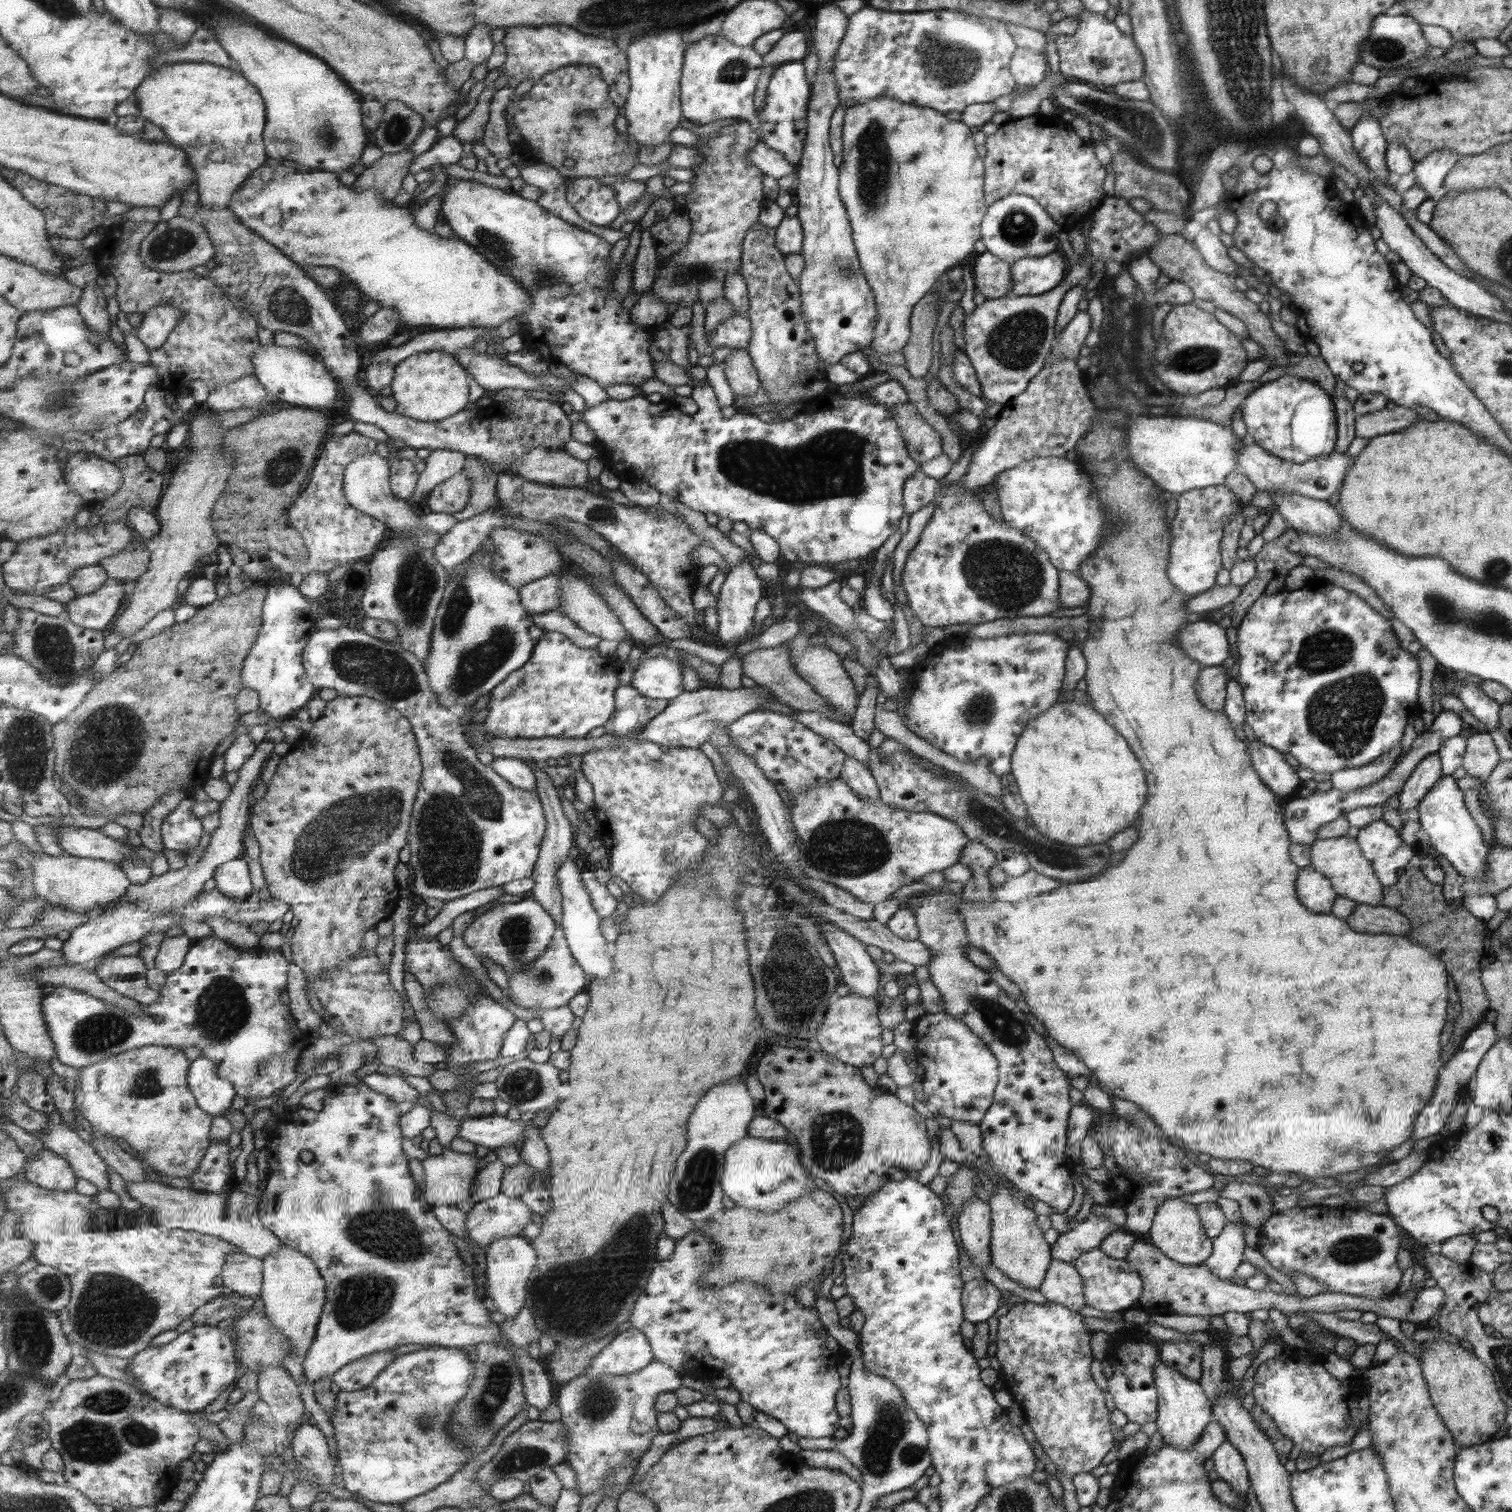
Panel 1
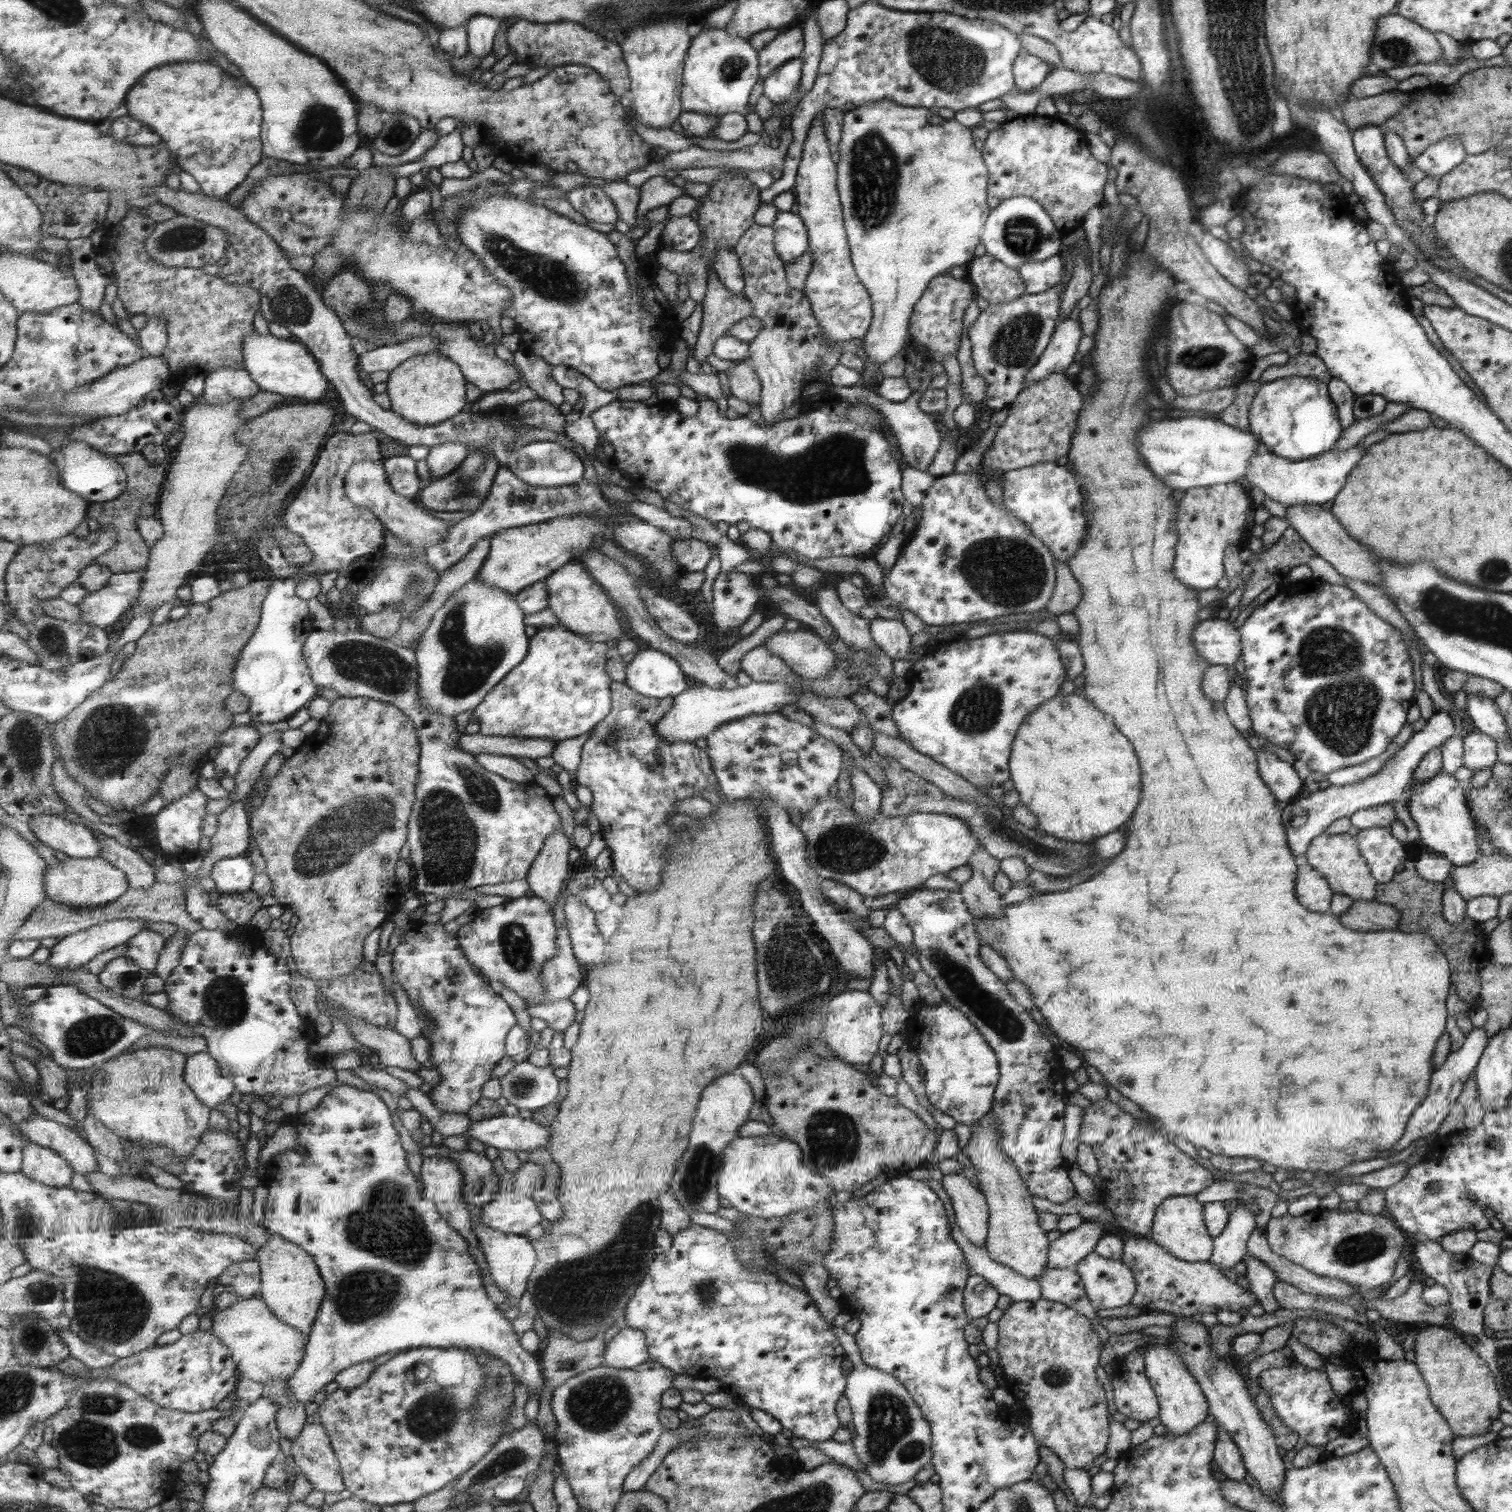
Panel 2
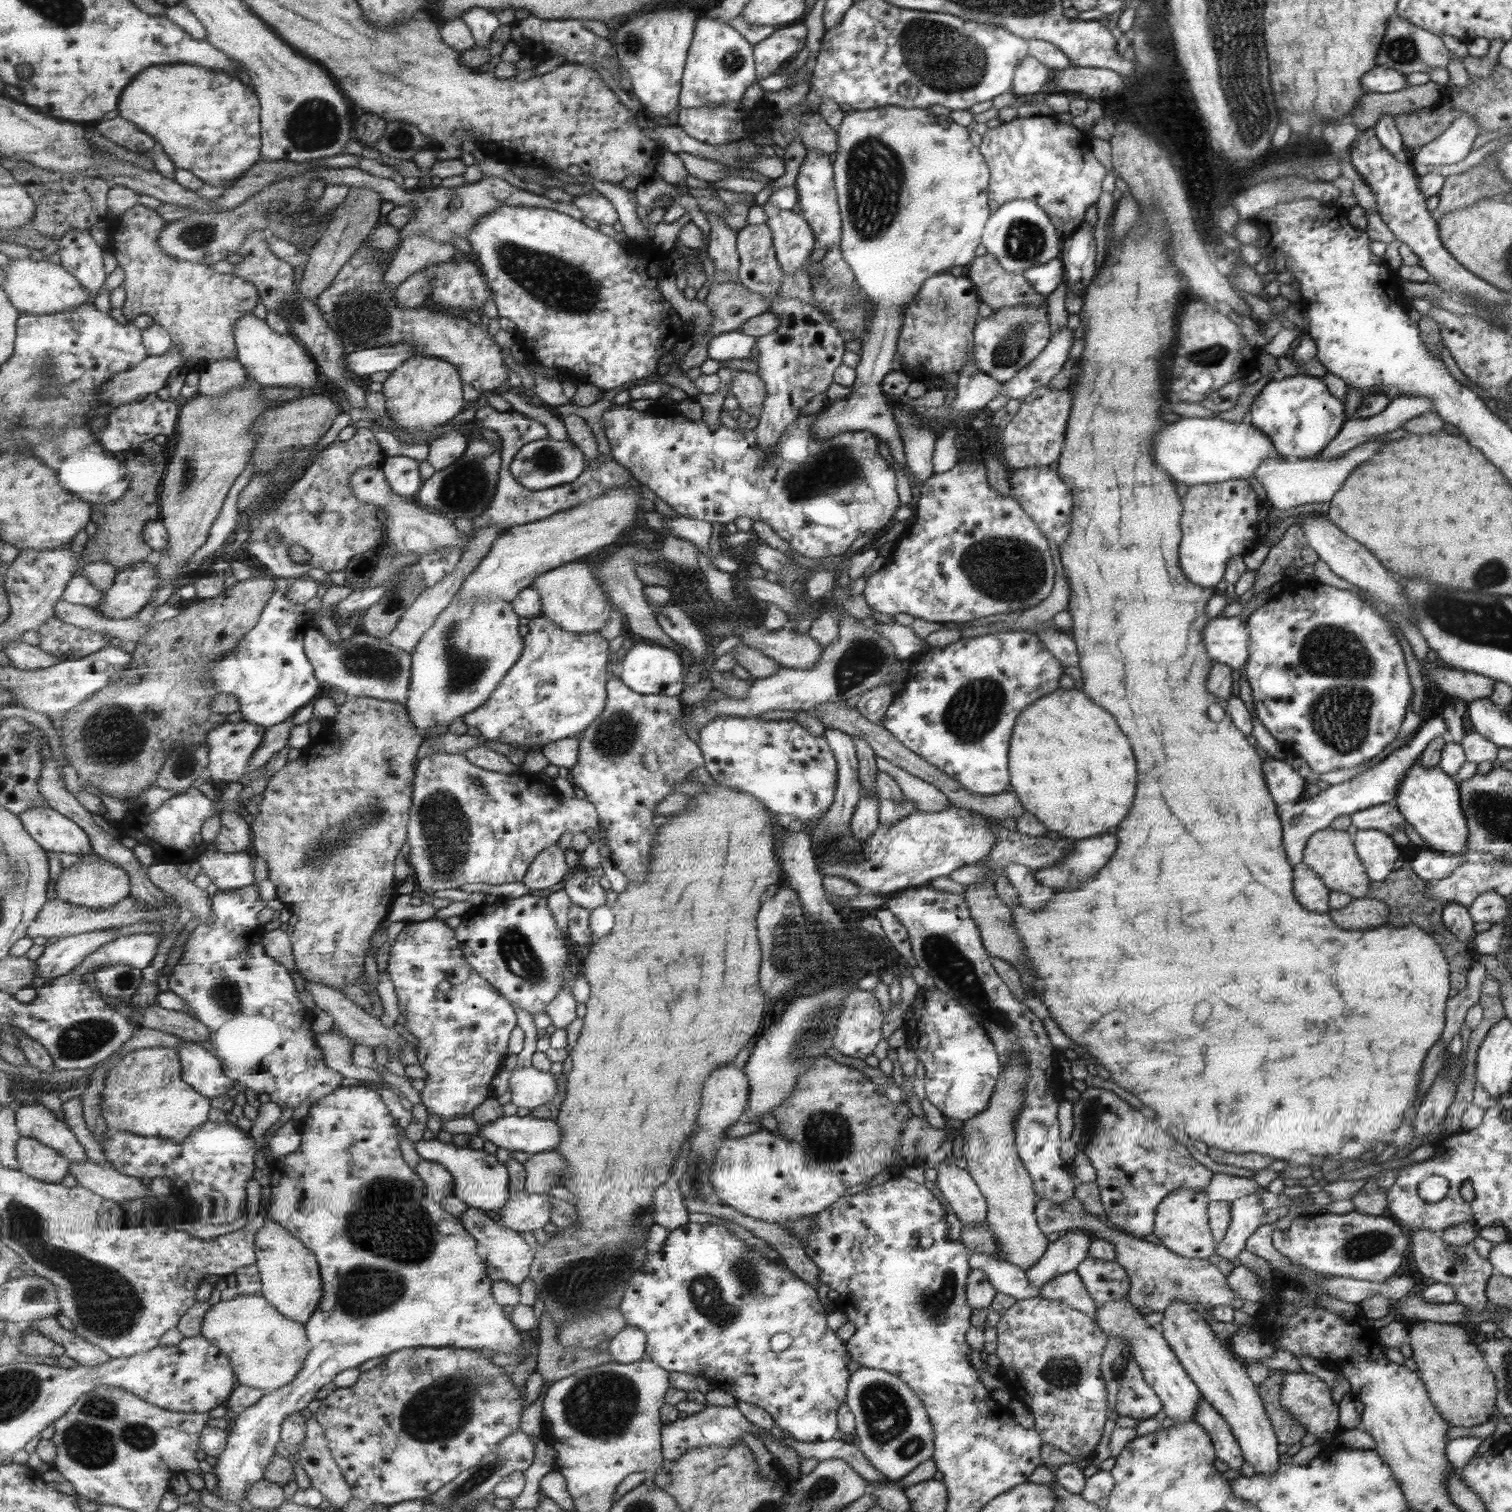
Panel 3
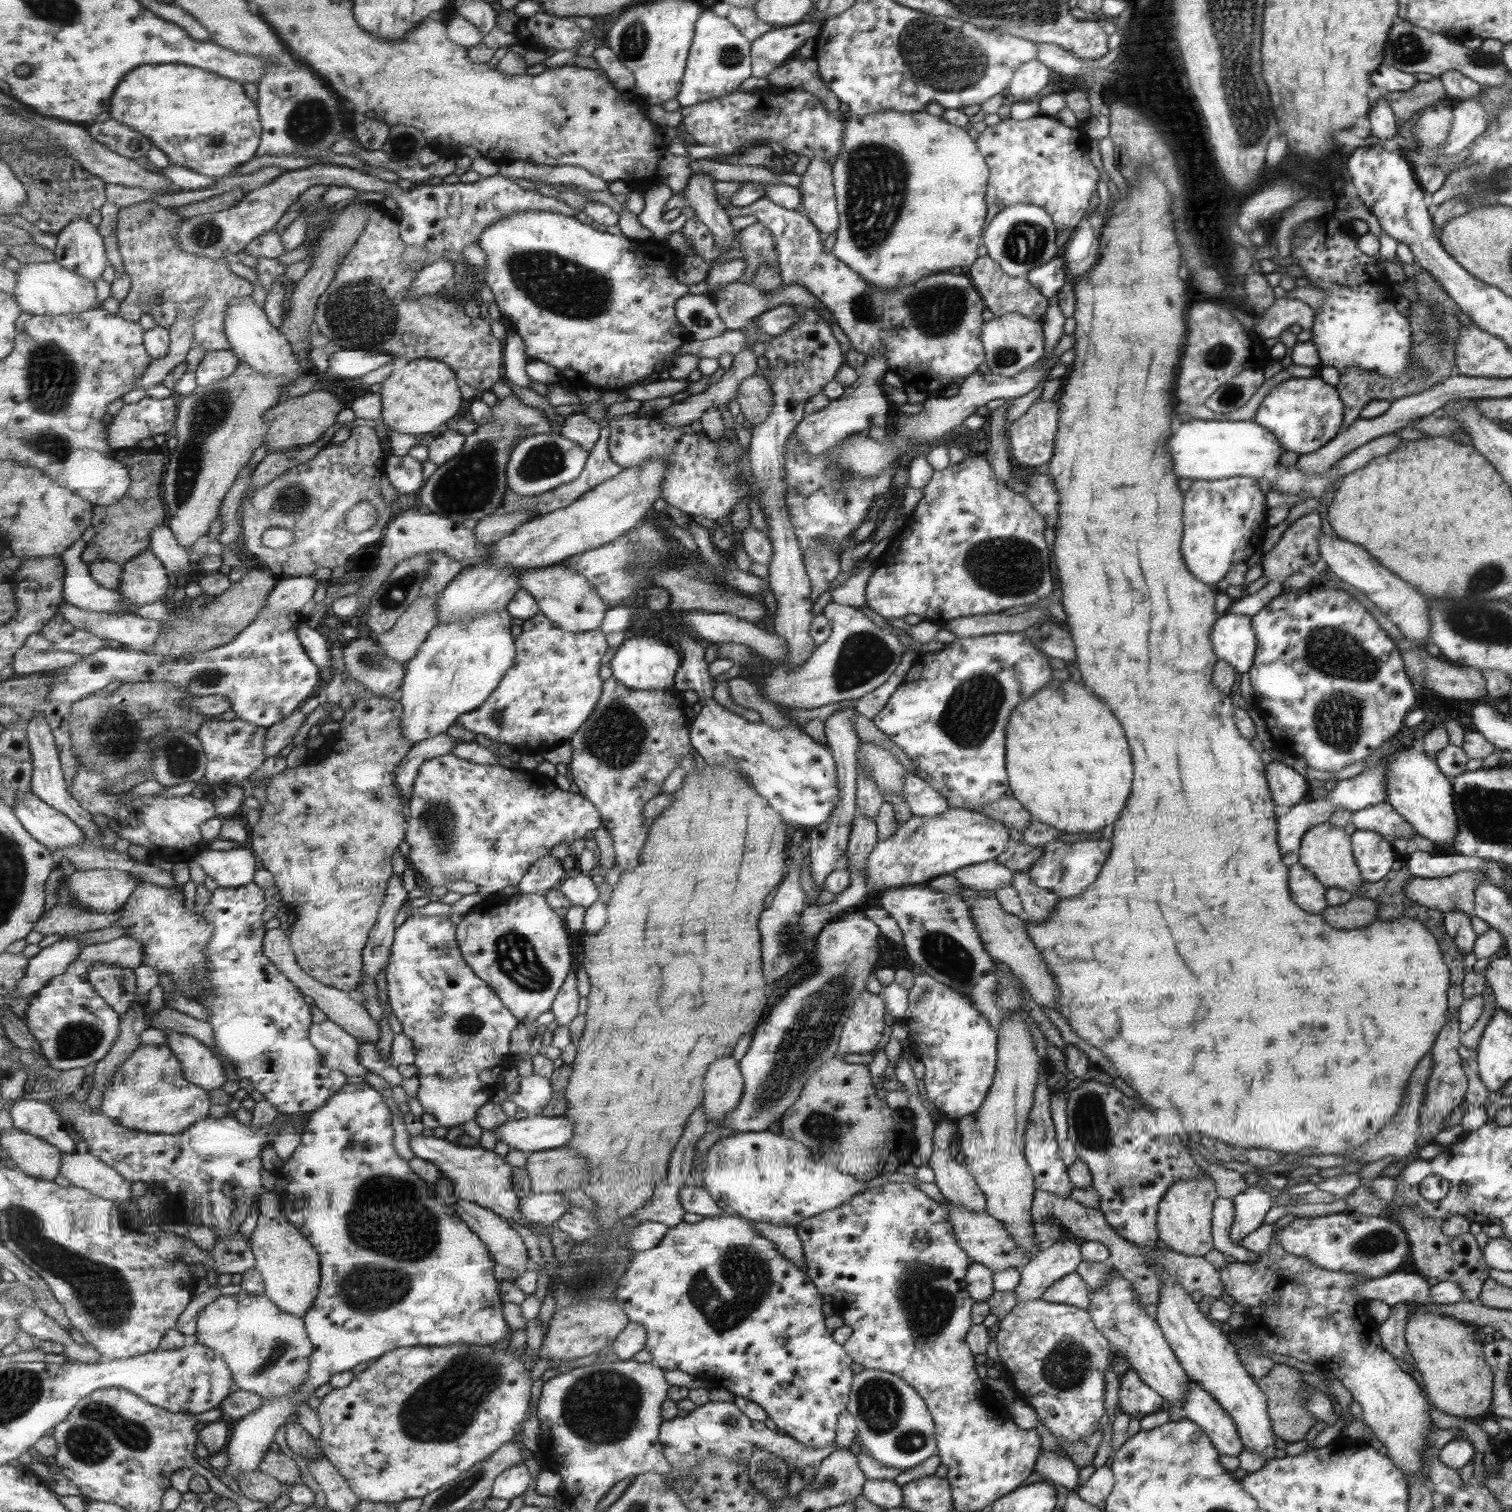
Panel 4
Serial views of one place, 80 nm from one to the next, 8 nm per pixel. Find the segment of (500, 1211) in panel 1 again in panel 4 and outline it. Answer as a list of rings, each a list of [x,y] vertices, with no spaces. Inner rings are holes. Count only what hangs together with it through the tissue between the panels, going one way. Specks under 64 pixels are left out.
[[[533,1193],[531,1196],[520,1198],[524,1216],[523,1226],[545,1225],[551,1226],[574,1204],[561,1193]]]

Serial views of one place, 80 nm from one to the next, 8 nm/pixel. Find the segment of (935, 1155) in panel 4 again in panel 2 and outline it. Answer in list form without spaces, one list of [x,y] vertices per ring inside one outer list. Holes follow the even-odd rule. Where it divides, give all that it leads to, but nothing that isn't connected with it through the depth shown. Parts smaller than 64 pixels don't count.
[[[961,1172],[943,1175],[940,1183],[951,1201],[954,1223],[971,1244],[985,1246],[989,1220],[986,1198]]]

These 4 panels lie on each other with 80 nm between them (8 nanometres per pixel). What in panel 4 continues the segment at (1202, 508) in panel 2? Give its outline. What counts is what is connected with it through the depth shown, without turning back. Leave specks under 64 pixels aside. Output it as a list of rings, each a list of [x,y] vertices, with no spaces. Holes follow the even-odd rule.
[[[1253,477],[1194,480],[1183,496],[1182,557],[1187,570],[1201,582],[1213,585],[1236,562],[1261,551],[1265,532],[1266,498]]]

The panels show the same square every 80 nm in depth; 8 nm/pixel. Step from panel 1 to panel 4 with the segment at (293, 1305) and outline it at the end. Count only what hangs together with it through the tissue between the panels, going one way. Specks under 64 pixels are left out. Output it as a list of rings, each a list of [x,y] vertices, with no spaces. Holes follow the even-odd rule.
[[[263,1190],[257,1204],[259,1216],[251,1241],[256,1267],[264,1276],[266,1295],[284,1311],[305,1318],[321,1290],[322,1258],[306,1235],[288,1220],[280,1194]]]

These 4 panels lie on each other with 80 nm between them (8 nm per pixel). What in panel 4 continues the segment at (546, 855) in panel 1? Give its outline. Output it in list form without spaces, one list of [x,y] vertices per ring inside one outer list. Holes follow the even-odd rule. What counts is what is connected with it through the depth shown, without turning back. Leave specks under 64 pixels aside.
[[[549,854],[531,867],[519,889],[522,894],[544,894],[558,887],[567,876],[561,862]]]

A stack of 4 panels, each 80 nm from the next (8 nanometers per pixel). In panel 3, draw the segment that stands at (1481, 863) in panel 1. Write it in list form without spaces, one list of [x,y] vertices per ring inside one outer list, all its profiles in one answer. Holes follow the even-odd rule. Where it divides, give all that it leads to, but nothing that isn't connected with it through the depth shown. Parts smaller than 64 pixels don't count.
[[[1413,761],[1399,781],[1393,803],[1401,816],[1417,832],[1426,850],[1451,856],[1463,856],[1467,853],[1466,817],[1462,813],[1458,785],[1445,774],[1438,765],[1424,767],[1422,762]]]

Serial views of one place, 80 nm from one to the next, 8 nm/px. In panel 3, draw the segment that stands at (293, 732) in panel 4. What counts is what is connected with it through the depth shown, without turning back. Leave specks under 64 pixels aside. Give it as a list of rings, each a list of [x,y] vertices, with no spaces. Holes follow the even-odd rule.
[[[292,718],[283,721],[281,724],[269,727],[266,730],[262,745],[259,746],[258,752],[252,757],[250,768],[247,769],[245,775],[257,770],[259,766],[265,766],[271,758],[275,758],[275,754],[289,744],[289,736],[291,736],[293,728],[295,728],[295,724]]]

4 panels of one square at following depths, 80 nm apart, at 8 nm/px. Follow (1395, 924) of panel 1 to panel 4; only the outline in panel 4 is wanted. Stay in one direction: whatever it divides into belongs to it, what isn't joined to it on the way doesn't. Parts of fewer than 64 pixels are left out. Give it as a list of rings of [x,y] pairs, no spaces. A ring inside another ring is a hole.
[[[1352,896],[1351,900],[1343,905],[1335,907],[1327,905],[1325,910],[1321,910],[1320,915],[1322,918],[1327,918],[1327,926],[1335,926],[1339,930],[1351,930],[1373,922],[1377,918],[1379,908],[1374,901]]]

